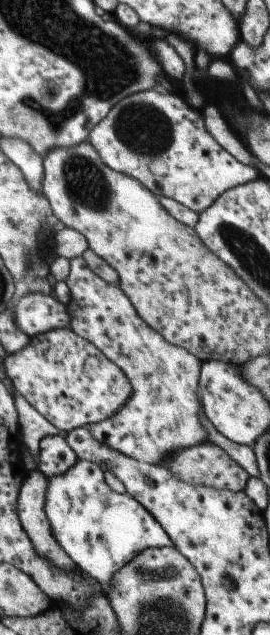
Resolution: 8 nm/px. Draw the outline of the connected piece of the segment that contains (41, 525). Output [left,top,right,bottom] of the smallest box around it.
[19,469,81,571]

